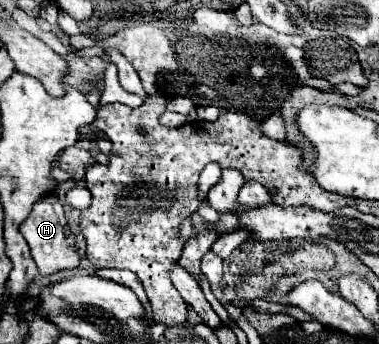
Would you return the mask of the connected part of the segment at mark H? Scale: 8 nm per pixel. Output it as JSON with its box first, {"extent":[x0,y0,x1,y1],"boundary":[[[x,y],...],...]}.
{"extent":[21,193,79,275],"boundary":[[[55,193],[41,197],[33,205],[29,217],[21,223],[21,235],[29,243],[29,249],[31,249],[31,255],[35,259],[37,267],[39,267],[39,273],[47,275],[47,273],[55,273],[59,269],[73,269],[79,265],[79,255],[77,255],[77,251],[73,251],[75,239],[69,232],[63,205]]]}

